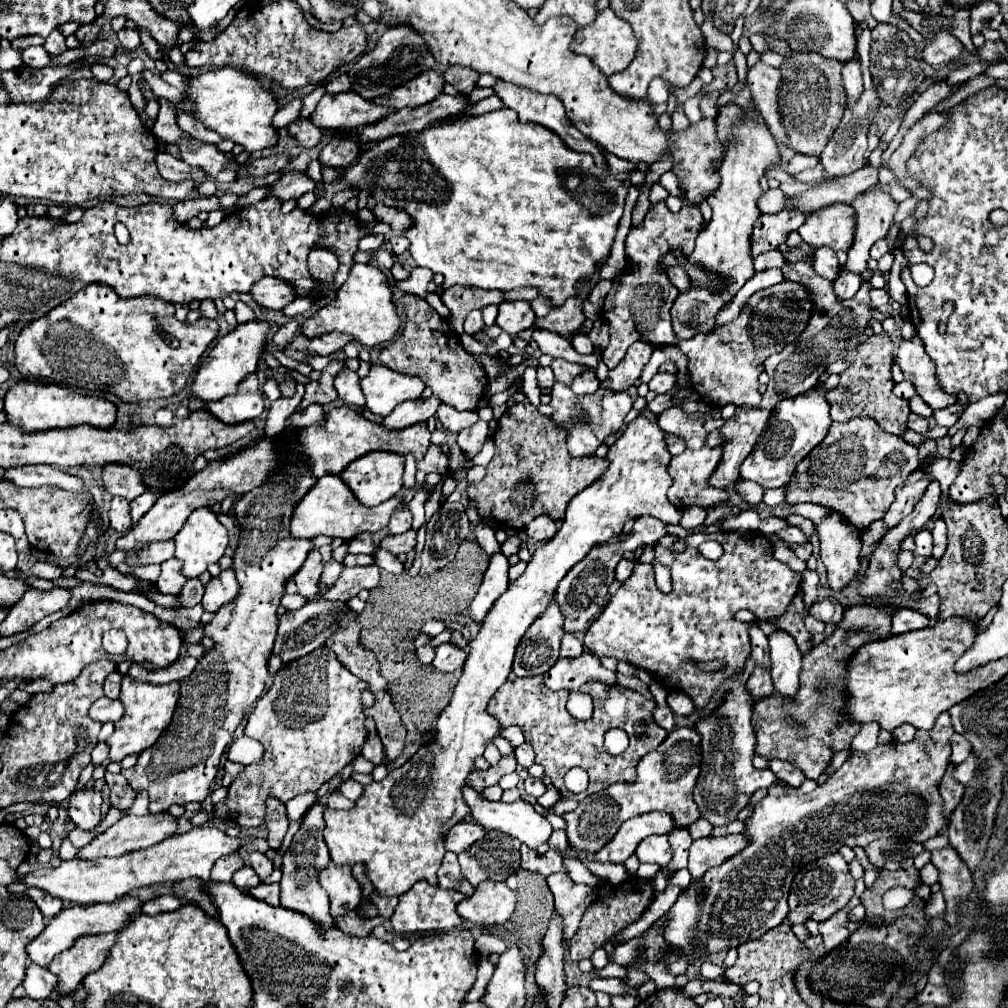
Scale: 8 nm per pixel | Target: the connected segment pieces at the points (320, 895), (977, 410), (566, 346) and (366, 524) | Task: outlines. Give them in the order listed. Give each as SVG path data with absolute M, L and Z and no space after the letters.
M318 801L304 813L304 821L298 829L298 833L294 835L288 851L282 855L282 881L280 881L280 907L284 909L292 909L296 913L306 915L308 919L312 919L314 923L320 925L322 931L330 929L334 925L334 919L330 915L330 901L328 901L328 893L324 893L324 889L320 889L320 883L316 883L316 875L320 873L320 869L330 861L330 853L328 847L324 843L322 831L324 831L324 805L320 805Z
M994 393L994 395L988 395L976 403L972 403L964 413L962 413L962 419L960 423L952 425L948 429L948 435L952 437L960 427L970 427L970 425L976 425L976 427L984 427L992 415L996 415L998 409L1004 407L1004 401L1006 401L1006 395L1004 393Z
M534 331L532 333L532 339L538 343L538 349L546 355L552 355L552 357L560 357L560 359L566 359L570 363L584 363L584 355L576 353L572 349L572 345L568 343L566 337L558 335L558 333L552 333L552 331Z
M320 477L316 485L308 491L308 495L296 505L290 533L292 537L300 537L300 539L328 535L328 537L340 537L342 541L350 541L360 533L380 531L382 527L388 525L392 513L402 507L404 503L398 497L392 497L392 501L386 501L384 505L378 505L378 507L364 507L360 505L360 501L352 497L352 491L348 489L348 485L344 485L340 477Z

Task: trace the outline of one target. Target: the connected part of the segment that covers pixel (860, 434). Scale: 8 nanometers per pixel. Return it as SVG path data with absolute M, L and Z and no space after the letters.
M856 417L854 421L848 421L848 423L832 423L824 441L816 449L812 449L812 453L804 457L804 461L800 461L800 465L796 467L796 473L786 485L786 491L788 491L786 503L788 505L796 505L796 503L828 505L844 513L854 527L866 529L874 521L884 519L888 507L894 501L896 487L906 481L906 477L916 469L916 465L918 465L916 447L912 447L900 437L892 437L890 433L880 433L880 429L876 429L876 423L872 423L872 419Z

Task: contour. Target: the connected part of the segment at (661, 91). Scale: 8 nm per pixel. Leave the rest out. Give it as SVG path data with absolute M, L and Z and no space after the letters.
M656 77L652 81L652 85L648 87L648 99L652 101L652 107L654 107L654 113L656 115L662 115L666 111L666 101L668 101L668 95L670 95L670 89L668 85Z

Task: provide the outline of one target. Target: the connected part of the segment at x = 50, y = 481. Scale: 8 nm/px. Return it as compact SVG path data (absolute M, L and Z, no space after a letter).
M20 465L10 467L4 473L6 481L12 481L16 487L40 487L40 485L56 485L60 489L70 491L88 491L82 479L64 473L62 469L48 467L48 465Z

